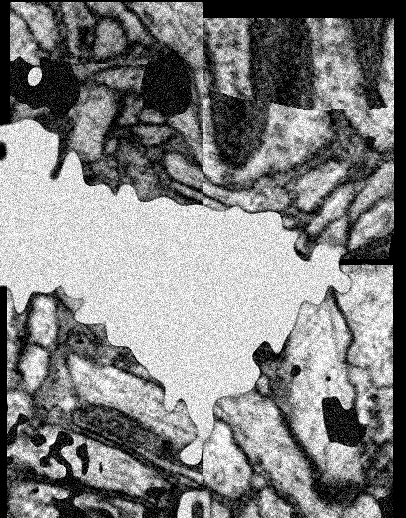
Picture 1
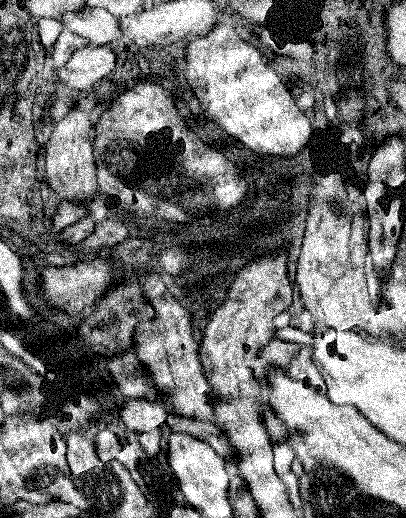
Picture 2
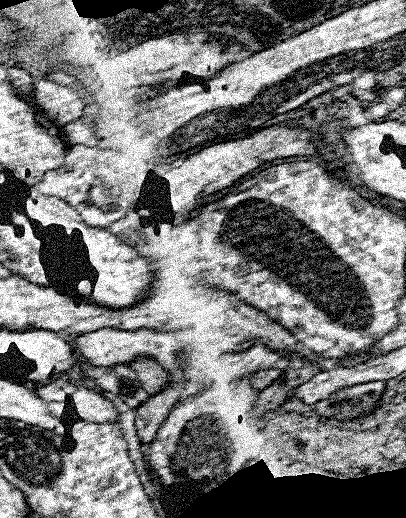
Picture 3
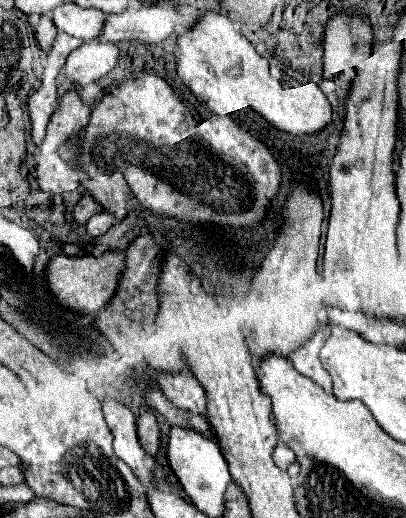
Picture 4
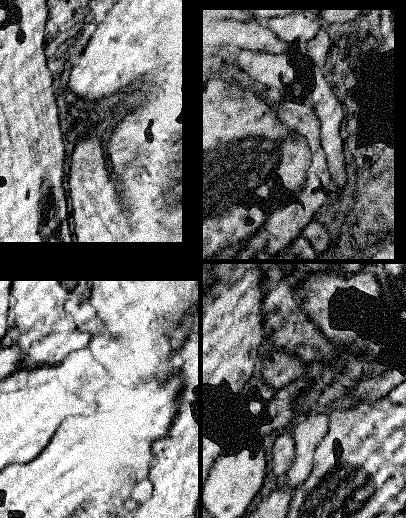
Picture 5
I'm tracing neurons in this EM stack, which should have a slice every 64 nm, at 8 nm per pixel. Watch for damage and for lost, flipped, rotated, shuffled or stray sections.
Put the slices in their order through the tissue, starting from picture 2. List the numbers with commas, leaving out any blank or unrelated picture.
2, 4, 5, 1, 3

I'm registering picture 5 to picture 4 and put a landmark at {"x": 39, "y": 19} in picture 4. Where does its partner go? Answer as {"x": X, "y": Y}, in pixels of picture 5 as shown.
{"x": 328, "y": 28}

